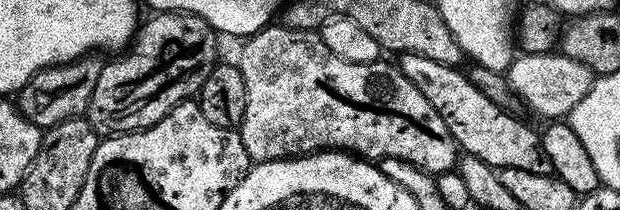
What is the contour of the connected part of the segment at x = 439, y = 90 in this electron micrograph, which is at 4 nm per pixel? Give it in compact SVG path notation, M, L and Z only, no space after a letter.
M401 53L400 67L404 78L432 102L436 114L444 118L452 138L462 152L480 158L480 162L488 162L495 170L515 168L529 170L531 174L553 173L554 167L542 145L542 137L533 132L522 120L517 120L513 111L506 111L486 98L466 77L465 71L453 64L432 62L432 58L424 58L420 54Z

